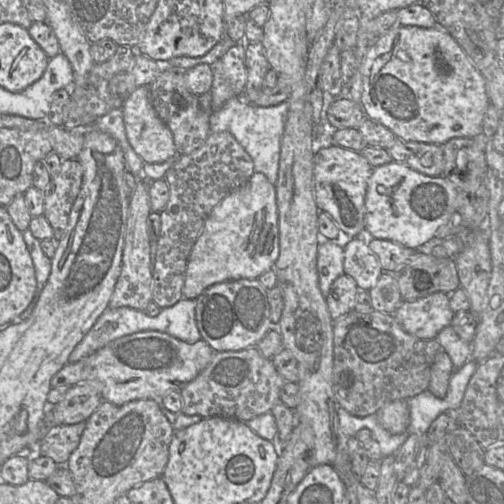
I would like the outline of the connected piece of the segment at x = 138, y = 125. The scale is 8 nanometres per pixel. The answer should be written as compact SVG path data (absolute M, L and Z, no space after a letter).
M138 86L125 99L122 114L127 140L144 163L161 163L177 155L170 130L150 103L148 86Z

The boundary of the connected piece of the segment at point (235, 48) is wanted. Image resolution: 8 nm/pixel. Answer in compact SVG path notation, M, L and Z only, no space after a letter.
M245 42L234 44L211 66L213 81L210 89L212 111L244 92L246 74Z

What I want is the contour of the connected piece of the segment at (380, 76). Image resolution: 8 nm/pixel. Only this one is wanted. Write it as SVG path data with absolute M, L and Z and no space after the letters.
M439 26L391 28L369 47L361 74L360 105L366 117L387 127L401 140L443 145L453 138L473 138L483 132L483 118L490 105L485 79L454 38Z

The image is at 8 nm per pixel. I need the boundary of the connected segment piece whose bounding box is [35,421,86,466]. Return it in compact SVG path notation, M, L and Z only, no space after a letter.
M86 421L68 425L50 425L36 446L35 453L51 458L58 466L66 464L77 448Z

